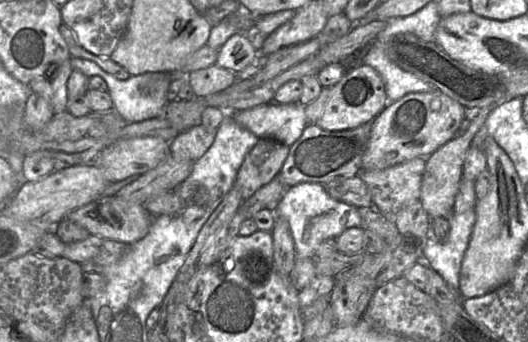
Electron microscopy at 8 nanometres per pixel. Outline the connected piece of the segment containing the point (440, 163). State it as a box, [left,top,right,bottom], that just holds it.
[420,104,500,219]

